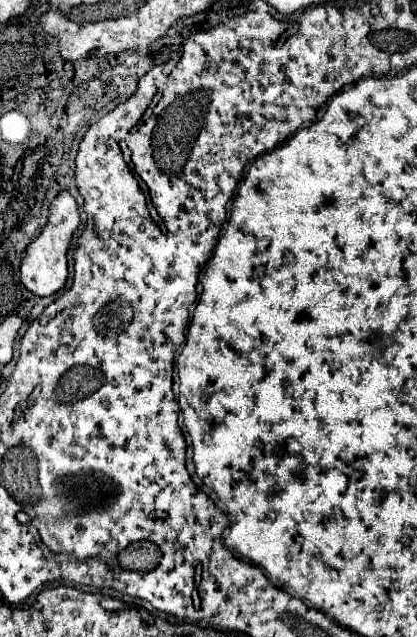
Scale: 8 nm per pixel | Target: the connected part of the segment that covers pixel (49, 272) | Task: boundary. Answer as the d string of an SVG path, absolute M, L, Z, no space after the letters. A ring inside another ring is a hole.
M61 191L51 203L47 225L43 227L41 235L27 247L23 263L21 263L21 281L31 293L35 293L39 297L51 297L63 289L67 275L69 275L67 251L69 251L73 233L77 231L79 223L81 223L81 217L79 217L79 209L77 209L75 199L67 191Z

